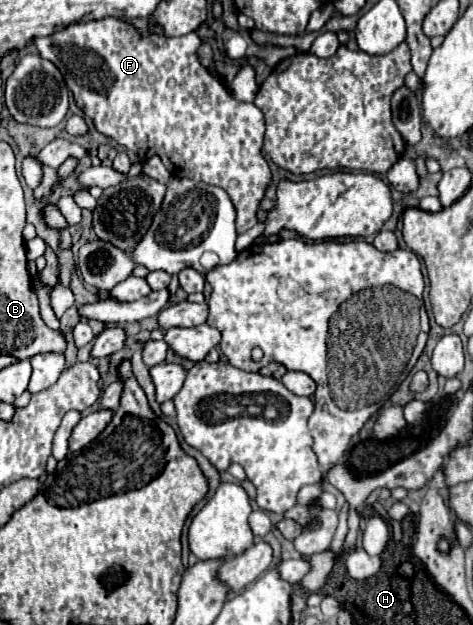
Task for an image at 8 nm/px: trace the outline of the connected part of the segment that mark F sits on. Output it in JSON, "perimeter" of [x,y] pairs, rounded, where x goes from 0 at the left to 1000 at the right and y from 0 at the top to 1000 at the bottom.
{"perimeter":[[[214,29],[154,38],[112,58],[78,61],[70,67],[82,86],[129,112],[137,134],[154,147],[159,166],[180,179],[209,214],[243,224],[264,240],[285,243],[298,256],[336,250],[353,272],[374,285],[404,285],[471,301],[501,333],[505,374],[518,374],[543,358],[548,323],[577,291],[569,262],[552,246],[560,211],[556,179],[539,166],[497,160],[480,134],[421,99],[416,80],[429,67],[412,51],[374,61],[332,51],[298,58],[277,35]]]}

